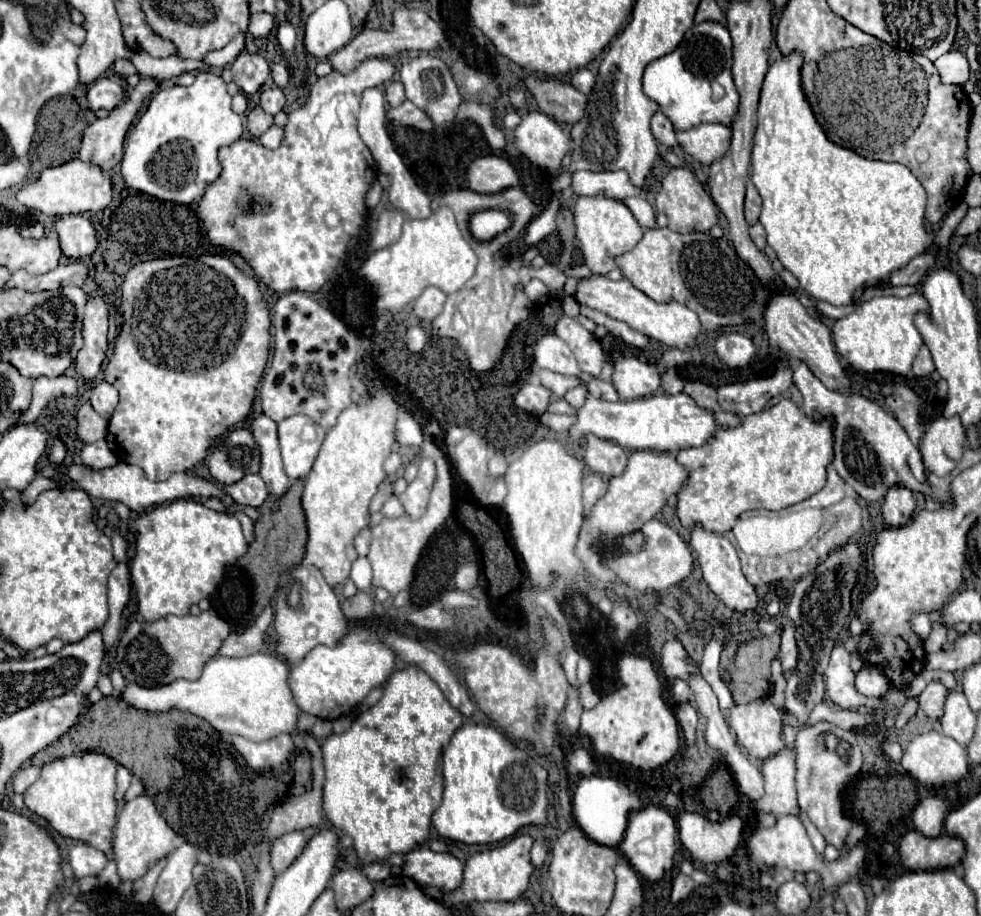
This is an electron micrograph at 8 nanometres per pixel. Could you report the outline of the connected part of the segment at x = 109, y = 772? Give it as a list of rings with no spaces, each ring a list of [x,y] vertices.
[[[88,751],[80,757],[76,755],[62,757],[44,765],[40,779],[24,791],[24,805],[38,817],[44,817],[52,825],[52,829],[56,829],[62,837],[84,841],[106,853],[112,849],[112,831],[114,831],[116,809],[118,809],[114,791],[116,791],[116,761],[104,753]]]

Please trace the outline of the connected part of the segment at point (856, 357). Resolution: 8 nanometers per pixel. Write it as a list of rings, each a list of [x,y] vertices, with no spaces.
[[[918,293],[908,297],[880,295],[864,301],[858,309],[838,319],[832,327],[832,339],[838,355],[852,369],[862,373],[890,371],[898,375],[908,375],[912,369],[912,361],[920,351],[920,345],[924,343],[922,337],[918,337],[918,329],[912,321],[912,317],[920,309],[924,309],[924,297],[920,297]]]

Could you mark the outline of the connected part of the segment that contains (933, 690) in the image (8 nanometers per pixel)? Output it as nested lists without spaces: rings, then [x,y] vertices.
[[[930,683],[930,685],[922,691],[922,695],[918,697],[922,711],[924,711],[930,719],[940,721],[942,715],[944,715],[946,695],[948,695],[948,689],[946,689],[942,683]]]

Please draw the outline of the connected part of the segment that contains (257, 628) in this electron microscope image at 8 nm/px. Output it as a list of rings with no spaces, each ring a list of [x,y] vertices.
[[[268,605],[254,621],[250,627],[246,627],[242,633],[232,633],[224,645],[220,647],[218,655],[226,655],[226,657],[248,657],[260,651],[260,647],[264,645],[264,635],[266,629],[272,625],[274,621],[274,609],[272,605]]]

